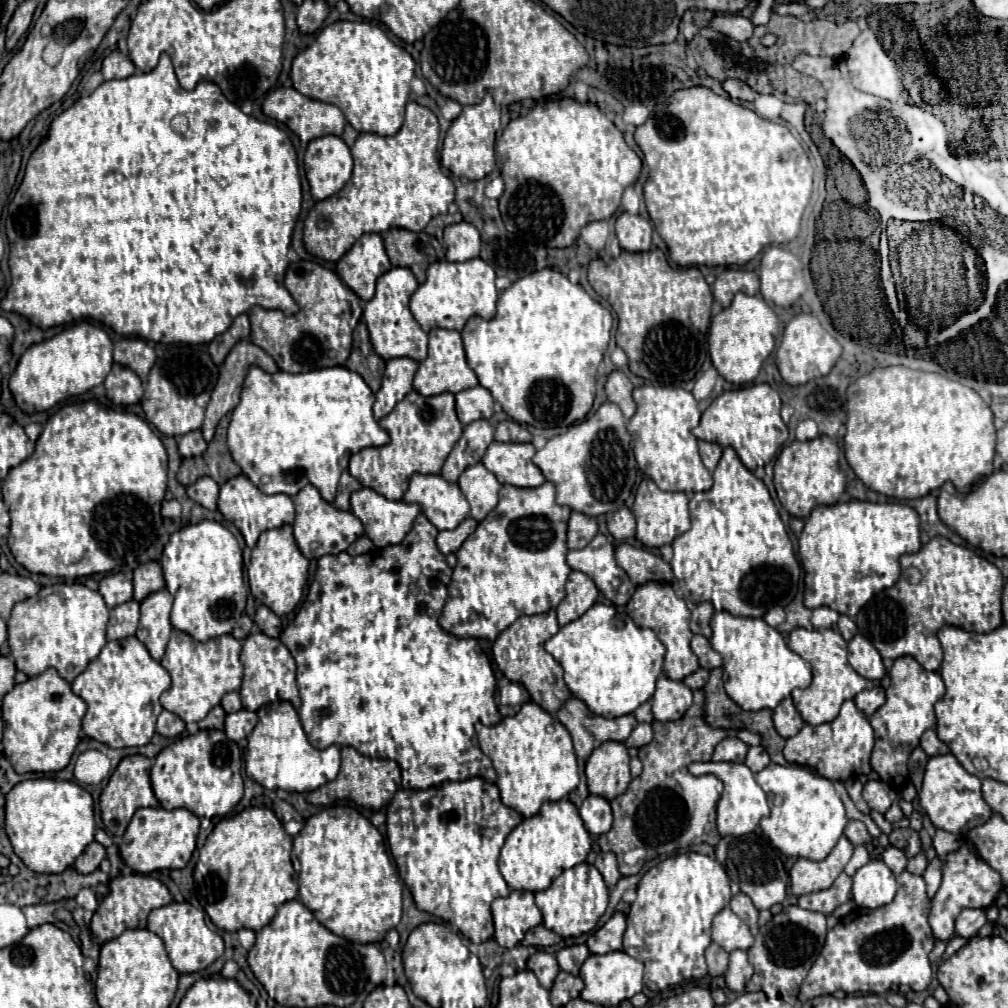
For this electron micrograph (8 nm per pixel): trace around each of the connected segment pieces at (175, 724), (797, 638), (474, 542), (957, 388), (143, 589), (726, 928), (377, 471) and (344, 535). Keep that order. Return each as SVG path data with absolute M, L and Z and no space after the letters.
M162 711L156 723L156 733L164 735L164 737L178 737L184 733L184 721L170 711Z
M794 629L788 637L788 647L804 657L812 665L812 685L802 689L802 691L792 691L792 701L802 715L802 719L810 725L824 725L836 719L840 707L844 701L854 699L856 693L870 689L870 681L858 675L852 665L848 663L848 651L846 651L846 641L842 635L834 629L822 629L822 631L808 631L808 629Z
M546 481L540 487L514 487L502 485L500 501L492 513L488 513L476 527L476 531L458 549L458 563L454 567L452 583L448 585L448 599L440 617L440 625L456 637L480 637L496 639L512 621L524 615L546 613L556 609L564 599L564 585L568 579L566 563L566 525L570 507L558 505L554 499L554 485Z
M902 365L878 367L848 387L846 413L846 461L866 487L892 499L924 497L932 489L942 487L944 481L952 481L958 491L966 493L980 477L988 477L992 473L992 459L996 453L992 409L974 389L940 373L914 371Z
M158 561L142 563L134 569L134 599L142 601L148 593L160 591L164 587L164 575Z
M724 907L712 921L712 941L718 943L724 951L748 949L754 941L748 925L736 917L730 907Z
M410 391L402 401L398 401L396 409L392 409L388 417L380 419L380 427L388 431L390 443L384 447L362 449L356 455L352 455L350 473L364 487L376 489L378 493L384 493L384 497L392 499L402 499L412 473L440 473L448 453L452 451L454 443L460 439L460 433L464 429L456 417L452 393L424 397L418 391Z
M306 485L298 495L292 497L296 505L296 521L294 521L294 537L308 559L318 559L322 555L336 555L348 549L360 535L364 535L362 521L352 511L340 511L332 503L324 501L314 485Z

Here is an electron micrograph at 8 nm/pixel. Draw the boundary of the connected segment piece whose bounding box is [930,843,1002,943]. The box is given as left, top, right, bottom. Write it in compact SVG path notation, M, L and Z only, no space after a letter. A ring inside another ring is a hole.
M964 843L958 851L948 853L944 859L946 859L946 865L944 865L942 883L932 899L930 927L938 941L948 943L950 939L954 939L954 921L960 915L960 911L964 907L980 907L980 909L990 907L998 891L1002 889L1002 881L1000 881L1000 875L988 863L980 861L980 857L974 853L974 849L968 843Z

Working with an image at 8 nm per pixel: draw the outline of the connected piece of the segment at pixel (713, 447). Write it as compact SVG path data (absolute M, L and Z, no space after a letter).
M700 441L700 457L704 461L704 465L714 471L714 467L718 465L720 457L722 457L722 447L718 443L708 443L708 441Z

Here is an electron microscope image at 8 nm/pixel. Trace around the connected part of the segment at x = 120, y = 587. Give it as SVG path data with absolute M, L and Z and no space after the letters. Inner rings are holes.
M124 573L106 575L100 581L100 593L102 593L108 609L112 609L112 607L132 599L132 581L126 579Z

